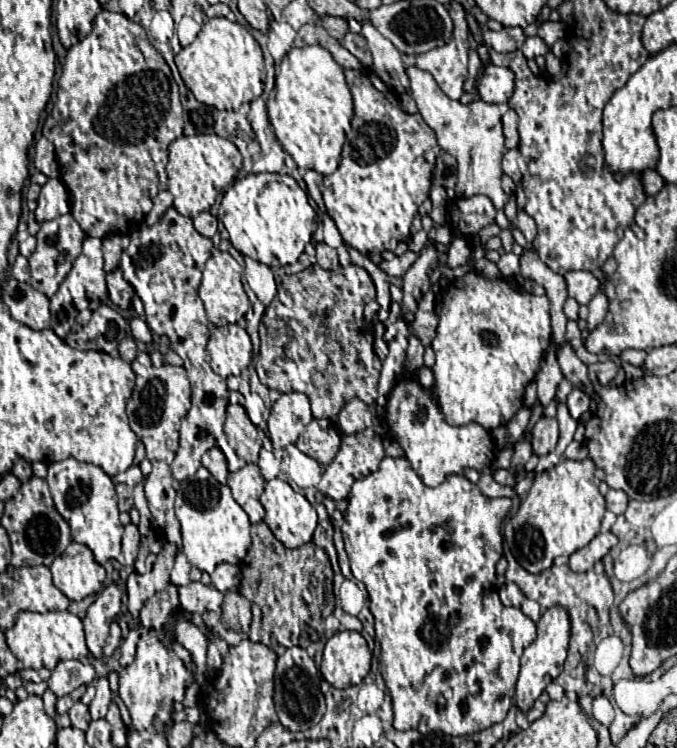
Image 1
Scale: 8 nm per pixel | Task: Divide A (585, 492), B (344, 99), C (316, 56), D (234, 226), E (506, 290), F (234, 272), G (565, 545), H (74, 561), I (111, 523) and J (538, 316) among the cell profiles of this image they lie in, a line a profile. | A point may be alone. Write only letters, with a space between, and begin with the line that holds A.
A G
B C
D
E J
F
H
I

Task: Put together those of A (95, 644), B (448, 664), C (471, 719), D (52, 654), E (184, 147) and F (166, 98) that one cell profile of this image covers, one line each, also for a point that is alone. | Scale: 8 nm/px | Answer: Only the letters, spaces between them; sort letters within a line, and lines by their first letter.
A
B C
D
E
F

